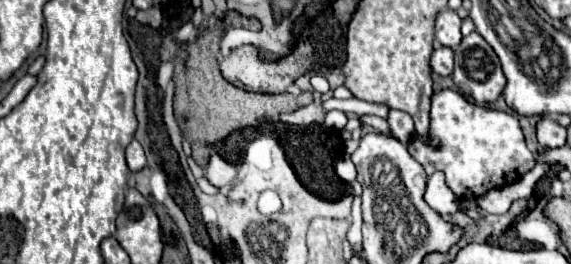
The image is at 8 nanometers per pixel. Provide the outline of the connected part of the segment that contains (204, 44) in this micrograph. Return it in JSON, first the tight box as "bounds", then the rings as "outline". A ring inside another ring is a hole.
{"bounds":[162,28,312,166],"outline":[[[208,28],[196,42],[192,44],[176,44],[170,40],[166,44],[168,48],[162,52],[164,60],[174,60],[176,62],[176,96],[174,96],[174,116],[184,132],[184,138],[192,142],[192,158],[196,160],[198,166],[206,166],[210,158],[210,150],[216,142],[224,140],[236,130],[250,128],[250,126],[260,126],[266,120],[276,118],[282,112],[294,112],[304,104],[312,102],[310,92],[284,92],[278,96],[270,94],[256,94],[256,92],[246,92],[240,88],[234,88],[230,82],[224,80],[224,76],[218,72],[218,60],[216,52],[220,48],[220,36],[222,32],[216,28]],[[200,48],[200,62],[196,60],[194,50]]]}

